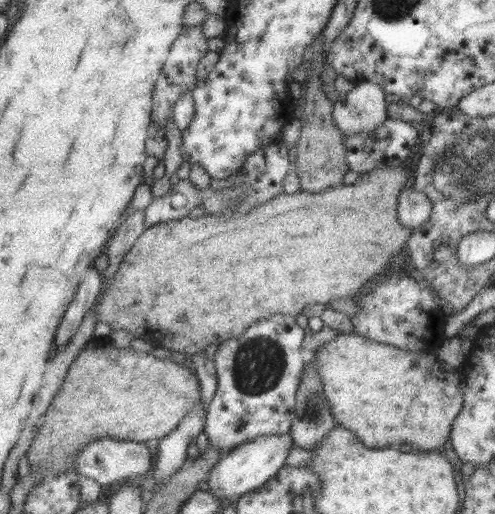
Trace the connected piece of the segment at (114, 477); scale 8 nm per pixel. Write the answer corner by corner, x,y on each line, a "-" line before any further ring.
103,437
102,439
95,439
87,443
82,449
77,450
72,469
78,475
97,481
100,486
115,482
119,482
122,485
129,482
138,483
149,473
149,468
152,464
152,461
150,461
152,452
143,442
137,443

